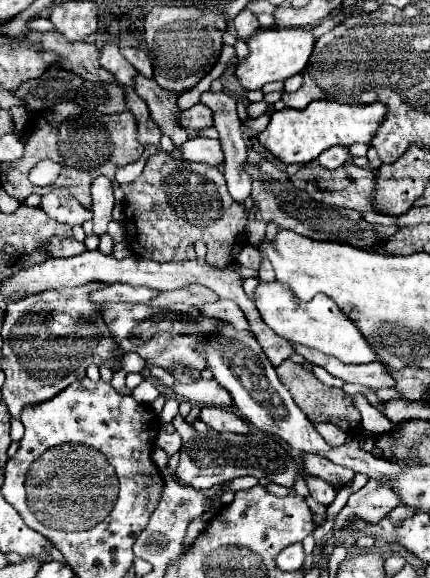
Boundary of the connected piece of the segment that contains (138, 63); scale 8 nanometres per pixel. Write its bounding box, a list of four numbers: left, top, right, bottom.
[121,46,153,78]

